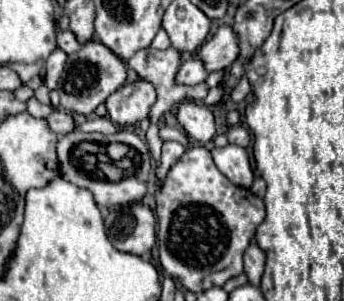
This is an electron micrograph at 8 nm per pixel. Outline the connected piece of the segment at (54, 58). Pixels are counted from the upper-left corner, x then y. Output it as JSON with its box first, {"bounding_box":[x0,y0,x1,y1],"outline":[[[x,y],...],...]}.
{"bounding_box":[46,48,66,90],"outline":[[[56,48],[52,54],[50,54],[50,58],[48,58],[48,62],[46,62],[46,86],[48,86],[48,90],[54,90],[56,88],[56,84],[58,84],[58,78],[60,78],[60,74],[62,74],[62,68],[64,68],[64,62],[66,62],[66,54],[60,50],[60,48]]]}

